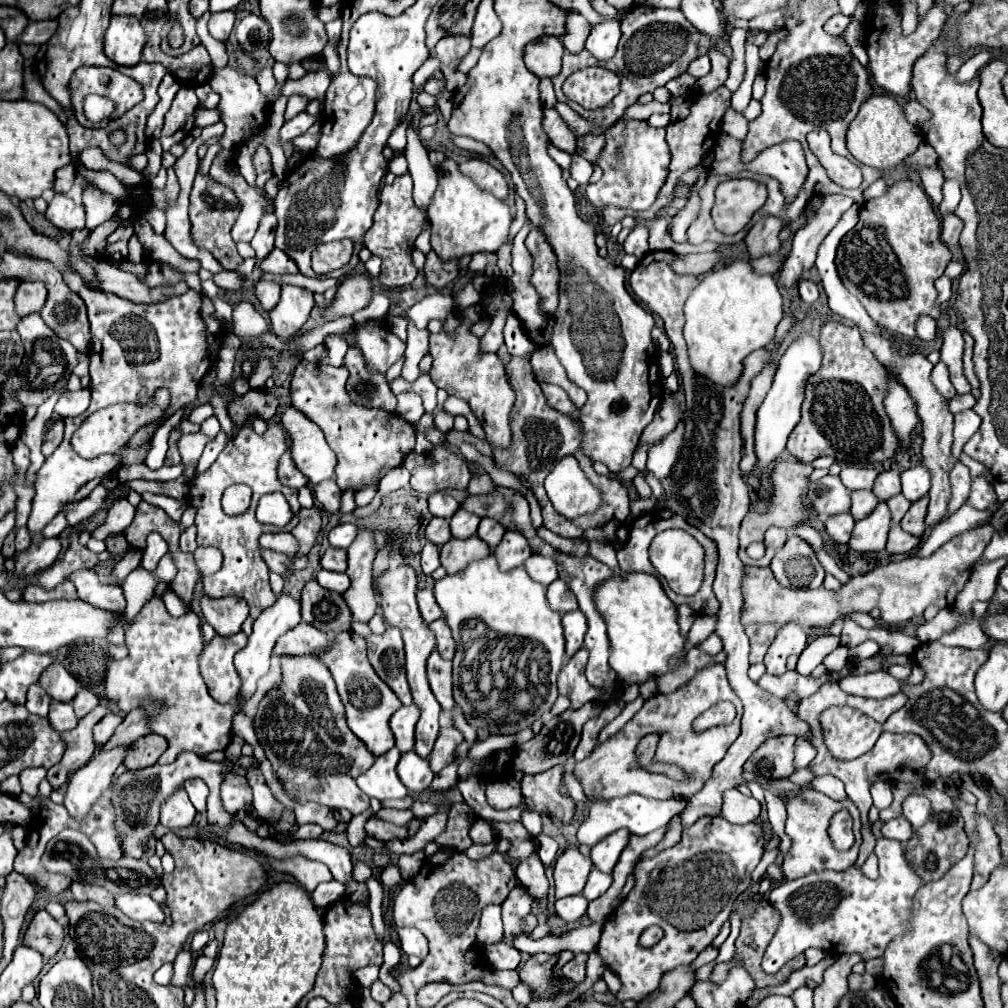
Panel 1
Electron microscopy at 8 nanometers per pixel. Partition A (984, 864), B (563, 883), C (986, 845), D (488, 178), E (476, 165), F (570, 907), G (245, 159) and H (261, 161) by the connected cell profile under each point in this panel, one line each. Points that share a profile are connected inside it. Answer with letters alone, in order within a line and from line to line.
A C
B
D E
F
G
H

